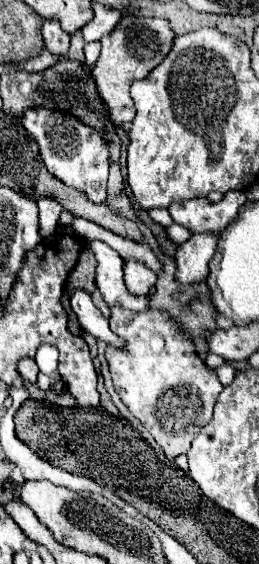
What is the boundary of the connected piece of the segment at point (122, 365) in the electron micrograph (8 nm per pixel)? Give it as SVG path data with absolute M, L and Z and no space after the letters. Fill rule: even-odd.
M110 306L108 322L112 332L126 340L124 348L106 348L106 362L120 400L164 448L168 460L186 454L196 432L210 422L216 398L224 388L216 372L198 358L190 336L164 310L136 314L122 306Z

